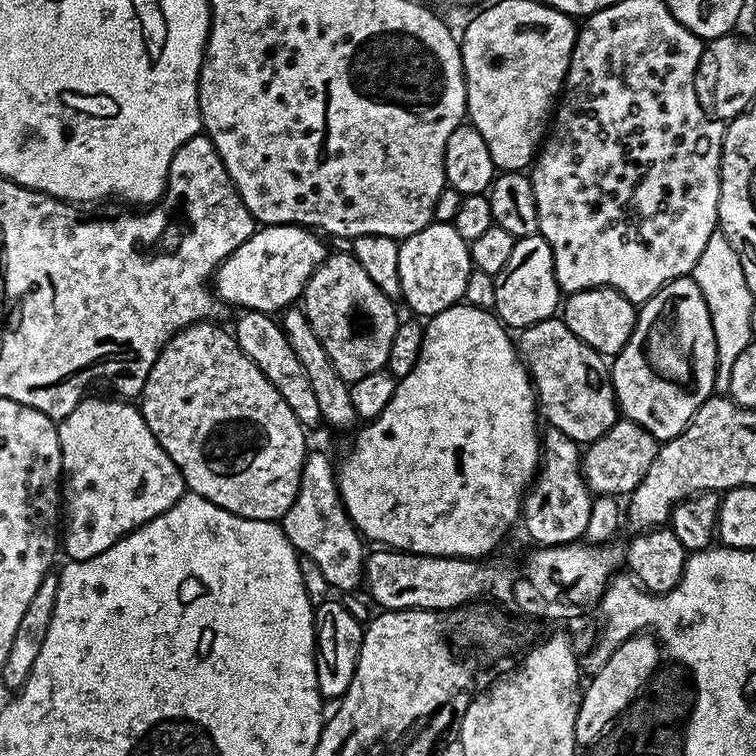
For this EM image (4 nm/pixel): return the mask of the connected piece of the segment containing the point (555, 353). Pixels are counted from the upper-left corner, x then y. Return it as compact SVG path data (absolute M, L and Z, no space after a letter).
M560 318L532 324L523 329L519 336L520 359L528 367L543 419L545 416L551 427L562 430L562 434L581 446L602 438L602 434L606 434L606 430L610 430L618 419L609 361L582 343Z

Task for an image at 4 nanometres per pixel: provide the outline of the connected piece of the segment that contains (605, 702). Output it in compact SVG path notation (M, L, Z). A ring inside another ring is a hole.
M637 634L626 638L622 646L606 658L602 667L591 673L592 681L587 681L580 697L580 709L576 715L576 743L577 745L595 745L596 741L620 719L620 714L625 712L632 701L640 695L648 681L653 679L656 667L660 664L662 648L655 635Z

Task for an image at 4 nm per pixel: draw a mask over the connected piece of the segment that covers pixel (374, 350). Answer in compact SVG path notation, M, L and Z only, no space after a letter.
M344 252L325 255L304 288L302 307L314 334L318 334L318 342L330 354L334 370L351 382L381 371L387 365L398 315L393 300L370 282L355 256Z

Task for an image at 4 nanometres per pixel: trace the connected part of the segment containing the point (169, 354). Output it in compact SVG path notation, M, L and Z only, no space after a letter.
M216 322L192 324L189 328L182 329L181 332L175 332L170 338L170 342L166 342L166 346L158 354L158 358L146 378L144 391L138 397L140 413L144 415L146 426L150 426L154 438L162 446L162 450L166 450L166 454L174 462L174 466L178 466L188 492L196 492L202 498L214 502L214 506L218 506L222 510L230 510L230 514L238 514L242 518L283 521L286 510L290 510L290 506L294 506L294 498L300 489L304 459L308 457L310 451L310 445L304 441L306 429L303 424L298 422L298 418L294 418L294 410L290 410L290 406L286 406L286 402L282 402L282 394L278 394L278 390L274 390L274 386L270 386L270 382L264 377L262 370L258 370L258 366L254 366L254 362L250 362L250 358L246 358L246 354L242 354L242 350L236 344L235 335L229 329L227 332L226 329L219 328L218 325L212 323Z

